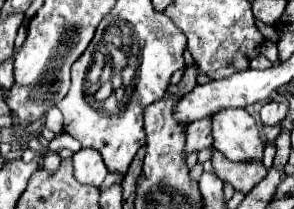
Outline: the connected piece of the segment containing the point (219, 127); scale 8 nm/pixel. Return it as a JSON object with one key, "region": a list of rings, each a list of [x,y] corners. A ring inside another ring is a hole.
{"region":[[[222,108],[210,118],[214,148],[234,162],[262,160],[264,142],[260,140],[254,118],[244,108]]]}

